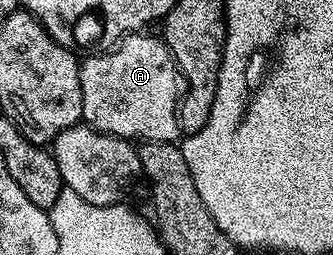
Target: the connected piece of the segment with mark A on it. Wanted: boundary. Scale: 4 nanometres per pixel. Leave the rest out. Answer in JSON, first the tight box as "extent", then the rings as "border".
{"extent":[80,33,181,143],"border":[[[151,33],[124,35],[110,50],[103,49],[100,55],[91,55],[87,60],[84,58],[80,62],[82,122],[95,131],[100,131],[102,135],[113,135],[117,139],[144,143],[175,143],[181,135],[179,68],[175,66],[175,58],[171,56],[171,51],[162,38],[158,34],[147,34]]]}

